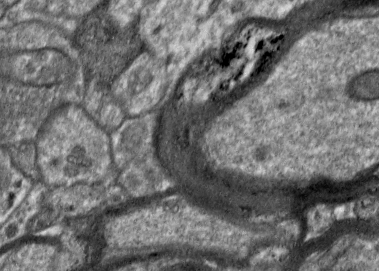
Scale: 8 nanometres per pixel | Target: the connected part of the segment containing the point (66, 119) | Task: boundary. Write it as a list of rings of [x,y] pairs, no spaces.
[[[70,104],[52,113],[41,128],[35,146],[41,181],[48,188],[78,183],[116,183],[120,171],[113,164],[109,134],[88,116],[82,106]]]

